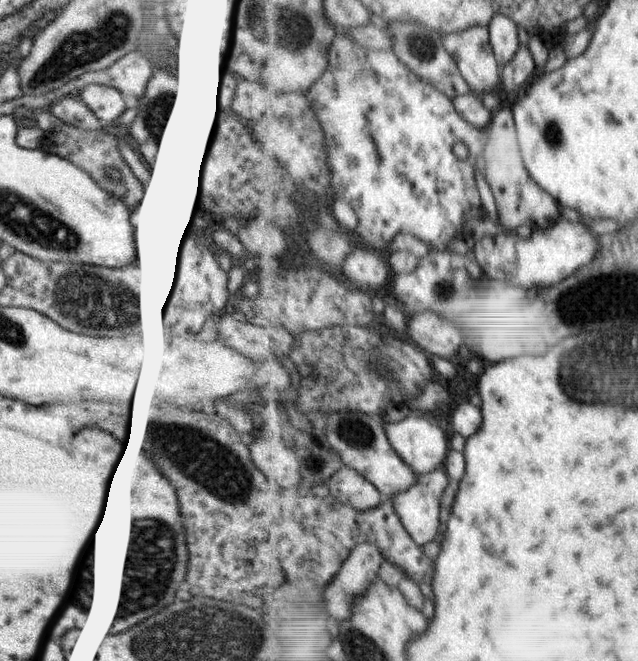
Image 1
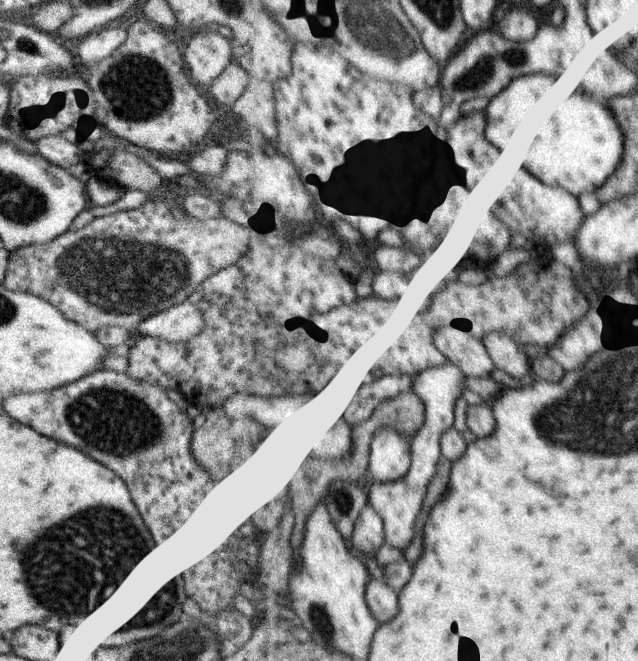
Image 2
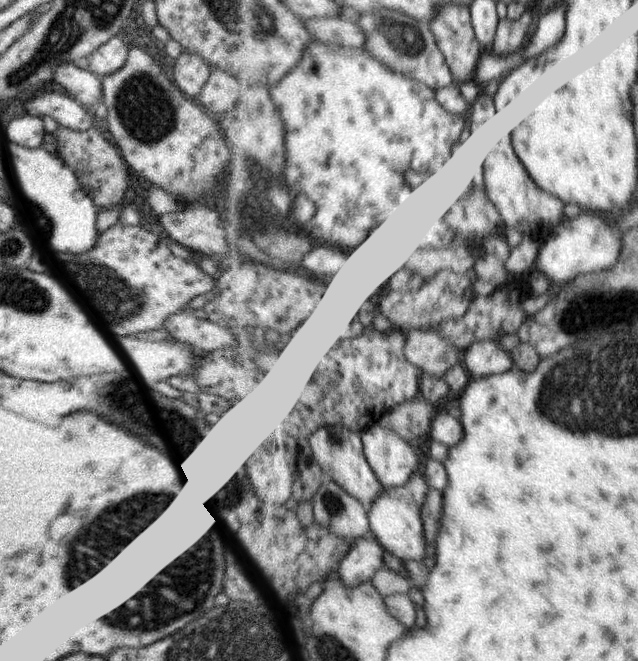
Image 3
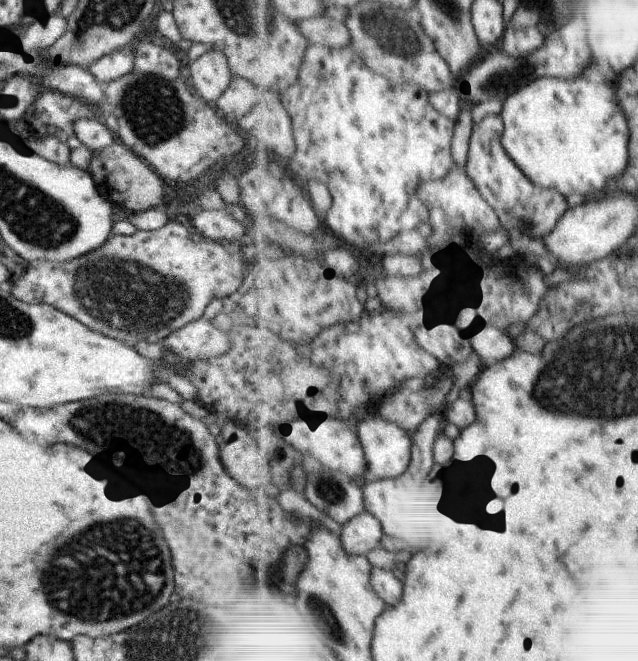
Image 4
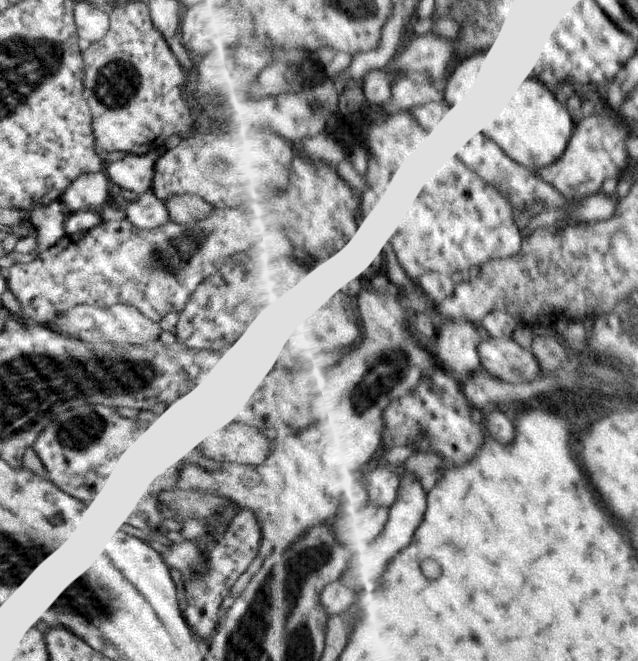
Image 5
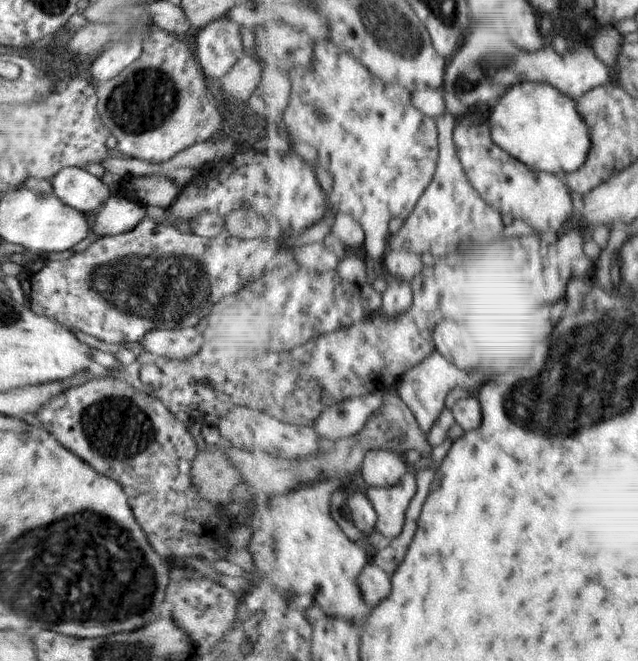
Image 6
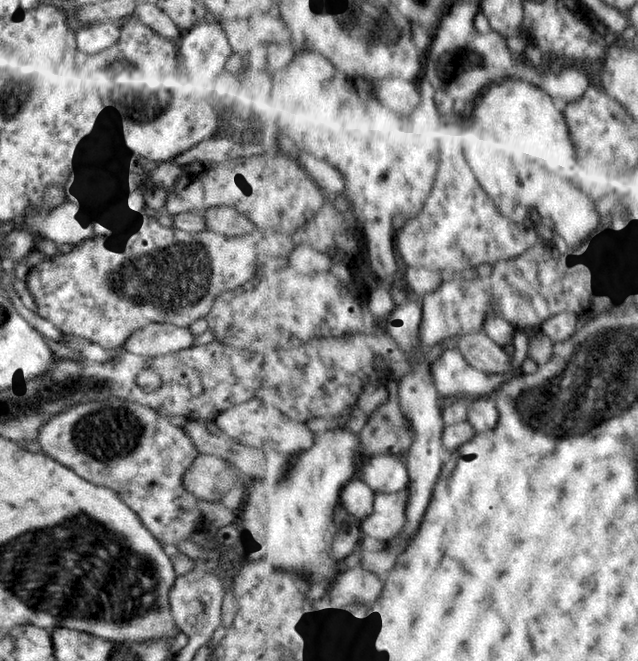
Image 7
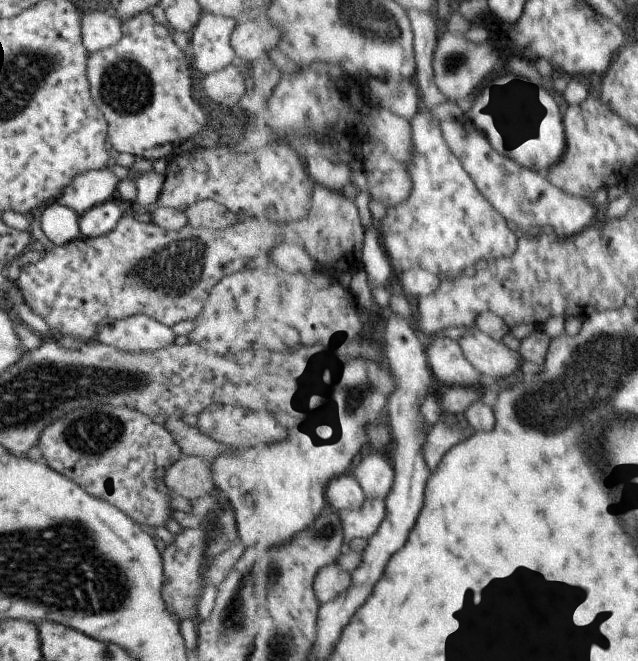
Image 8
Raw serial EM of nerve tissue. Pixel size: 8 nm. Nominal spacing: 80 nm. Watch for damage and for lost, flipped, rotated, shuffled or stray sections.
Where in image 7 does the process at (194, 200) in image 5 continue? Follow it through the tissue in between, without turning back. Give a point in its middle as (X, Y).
(221, 220)

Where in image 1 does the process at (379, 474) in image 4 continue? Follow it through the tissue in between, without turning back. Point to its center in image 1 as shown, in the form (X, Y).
(418, 441)

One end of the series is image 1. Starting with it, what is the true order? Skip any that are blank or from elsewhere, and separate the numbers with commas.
1, 3, 4, 2, 6, 7, 8, 5

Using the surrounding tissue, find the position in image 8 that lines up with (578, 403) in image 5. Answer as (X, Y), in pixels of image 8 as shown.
(565, 397)

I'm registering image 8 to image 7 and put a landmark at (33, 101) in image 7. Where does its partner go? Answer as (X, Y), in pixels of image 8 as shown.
(25, 100)

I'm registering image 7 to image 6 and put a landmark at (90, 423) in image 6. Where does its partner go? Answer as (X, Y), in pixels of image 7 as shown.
(84, 433)

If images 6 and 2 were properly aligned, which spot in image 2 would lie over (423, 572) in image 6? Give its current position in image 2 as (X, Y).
(424, 590)

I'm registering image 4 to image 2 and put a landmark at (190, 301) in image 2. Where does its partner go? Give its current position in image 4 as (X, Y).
(202, 320)

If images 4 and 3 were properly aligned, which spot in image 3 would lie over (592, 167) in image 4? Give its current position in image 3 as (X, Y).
(594, 165)

